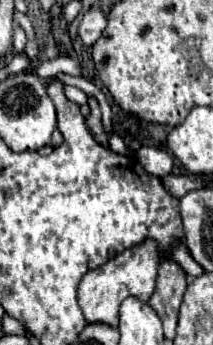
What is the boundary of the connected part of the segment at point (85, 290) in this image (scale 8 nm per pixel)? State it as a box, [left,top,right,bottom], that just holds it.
[78,240,160,328]

